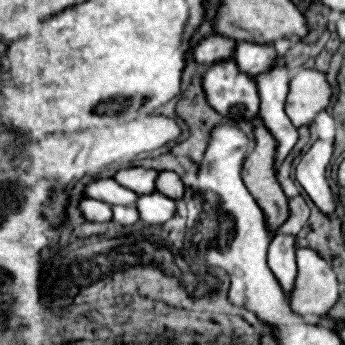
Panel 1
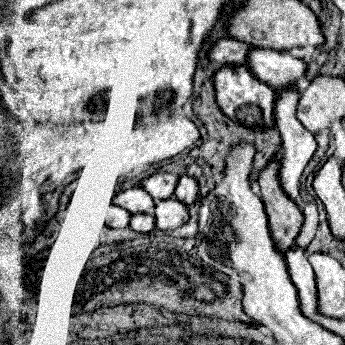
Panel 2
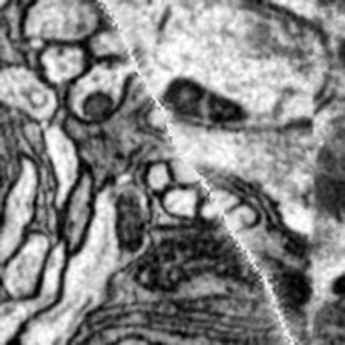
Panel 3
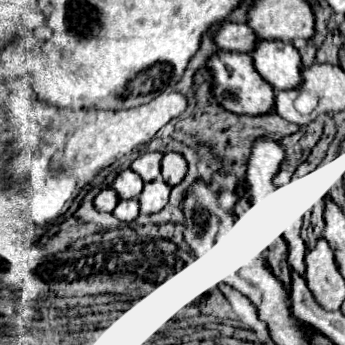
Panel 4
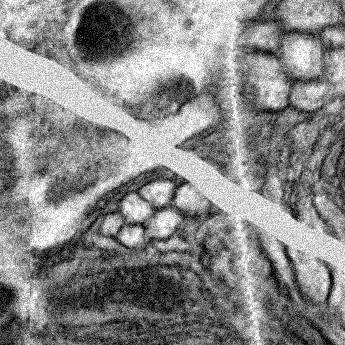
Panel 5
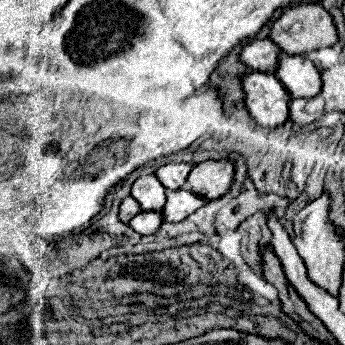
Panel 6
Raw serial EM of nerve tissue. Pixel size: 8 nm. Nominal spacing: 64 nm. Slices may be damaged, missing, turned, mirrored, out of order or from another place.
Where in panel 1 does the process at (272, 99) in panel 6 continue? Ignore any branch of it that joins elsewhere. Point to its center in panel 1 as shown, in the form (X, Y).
(226, 87)

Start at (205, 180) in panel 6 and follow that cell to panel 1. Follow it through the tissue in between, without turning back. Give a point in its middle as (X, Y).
(169, 183)

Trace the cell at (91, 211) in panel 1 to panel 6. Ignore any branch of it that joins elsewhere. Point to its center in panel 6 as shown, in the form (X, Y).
(129, 207)

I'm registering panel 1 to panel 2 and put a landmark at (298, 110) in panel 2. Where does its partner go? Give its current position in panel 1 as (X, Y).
(286, 105)

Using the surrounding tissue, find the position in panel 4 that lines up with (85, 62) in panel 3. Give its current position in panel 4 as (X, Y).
(245, 53)

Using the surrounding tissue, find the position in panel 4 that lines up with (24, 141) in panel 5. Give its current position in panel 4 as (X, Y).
(26, 109)

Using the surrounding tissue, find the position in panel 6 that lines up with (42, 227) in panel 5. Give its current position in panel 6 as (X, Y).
(52, 210)

